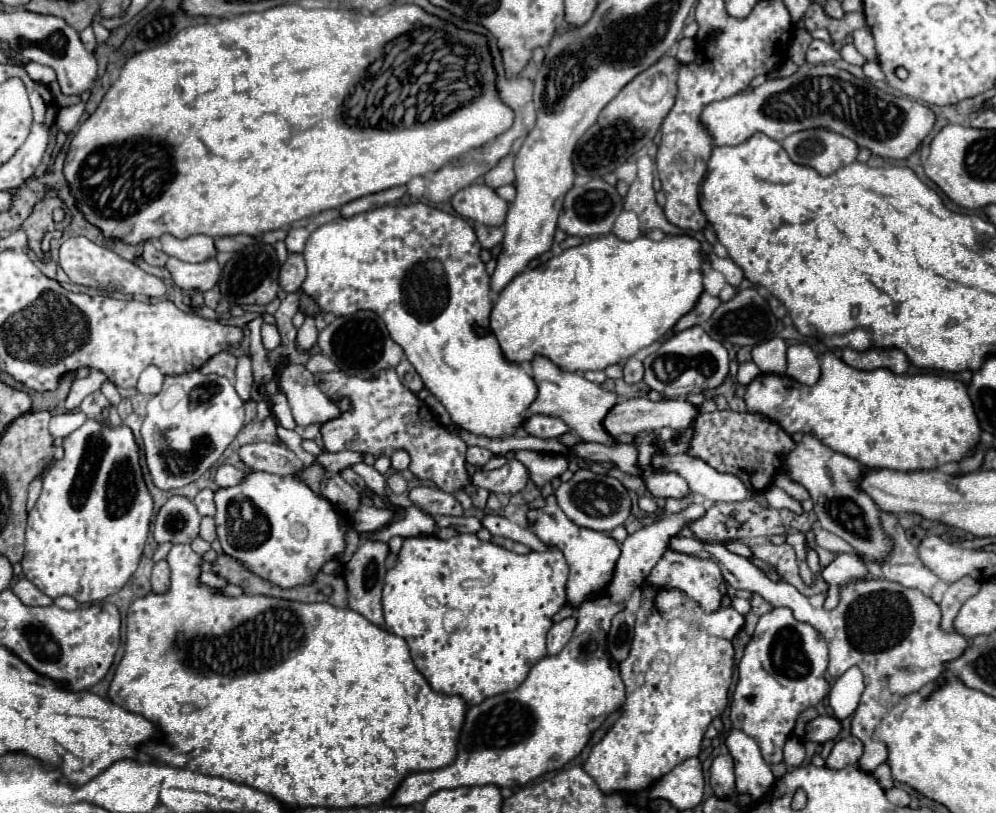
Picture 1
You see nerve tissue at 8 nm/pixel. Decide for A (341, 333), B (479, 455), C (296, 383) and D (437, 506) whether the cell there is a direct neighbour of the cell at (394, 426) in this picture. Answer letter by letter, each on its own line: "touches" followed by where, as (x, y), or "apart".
A: touches (353, 374)
B: touches (465, 453)
C: touches (323, 392)
D: touches (444, 490)

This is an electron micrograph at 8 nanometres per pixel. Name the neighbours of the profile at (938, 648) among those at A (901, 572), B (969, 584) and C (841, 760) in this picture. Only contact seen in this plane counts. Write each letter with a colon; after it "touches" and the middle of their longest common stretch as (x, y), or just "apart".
A: touches (904, 585)
B: touches (940, 620)
C: touches (862, 745)

